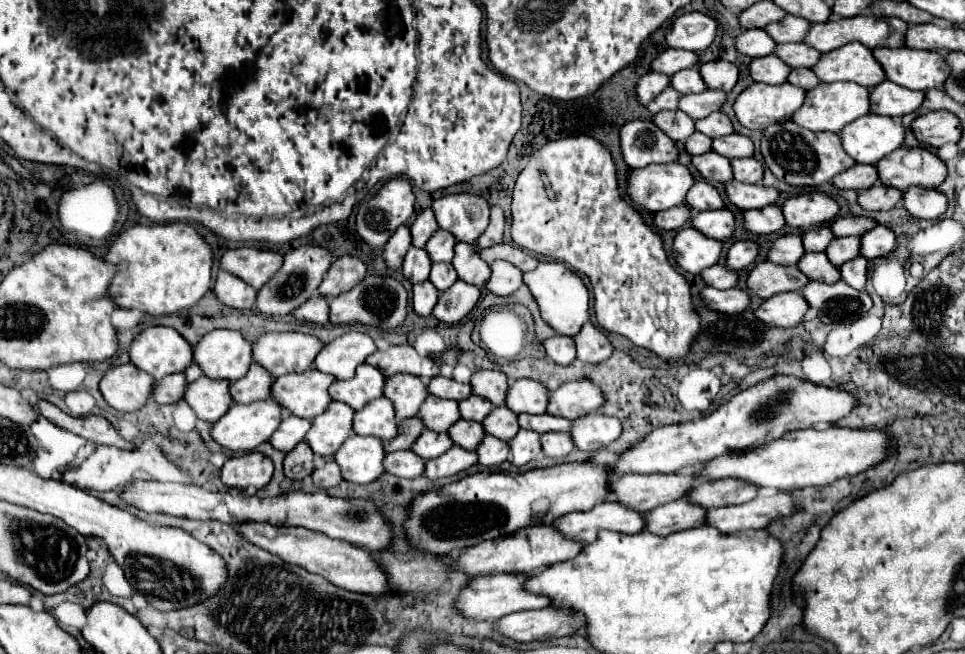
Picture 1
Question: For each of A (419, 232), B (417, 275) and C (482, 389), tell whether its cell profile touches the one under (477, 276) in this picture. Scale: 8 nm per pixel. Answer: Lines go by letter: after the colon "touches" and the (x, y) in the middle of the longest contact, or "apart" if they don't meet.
A: apart
B: apart
C: apart

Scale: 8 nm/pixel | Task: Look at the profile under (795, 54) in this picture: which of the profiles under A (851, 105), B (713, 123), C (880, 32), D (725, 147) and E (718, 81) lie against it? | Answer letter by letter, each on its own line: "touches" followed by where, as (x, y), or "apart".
A: apart
B: apart
C: touches (812, 47)
D: apart
E: apart

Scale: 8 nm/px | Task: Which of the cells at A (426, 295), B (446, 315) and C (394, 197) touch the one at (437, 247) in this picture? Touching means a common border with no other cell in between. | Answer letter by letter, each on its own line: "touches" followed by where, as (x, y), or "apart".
A: apart
B: apart
C: apart

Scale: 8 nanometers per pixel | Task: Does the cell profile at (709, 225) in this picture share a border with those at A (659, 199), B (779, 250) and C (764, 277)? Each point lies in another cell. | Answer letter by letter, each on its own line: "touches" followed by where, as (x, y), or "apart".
A: apart
B: apart
C: apart

